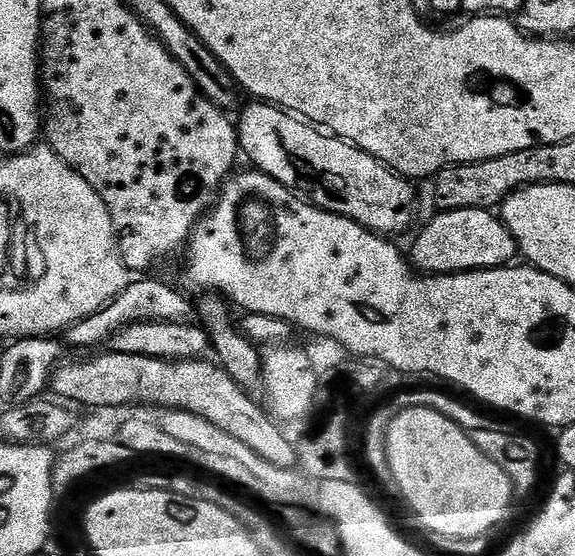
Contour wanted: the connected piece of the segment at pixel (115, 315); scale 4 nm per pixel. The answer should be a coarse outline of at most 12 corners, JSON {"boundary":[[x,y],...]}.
{"boundary":[[152,275],[129,280],[96,313],[63,330],[96,345],[137,320],[183,322],[194,305]]}

